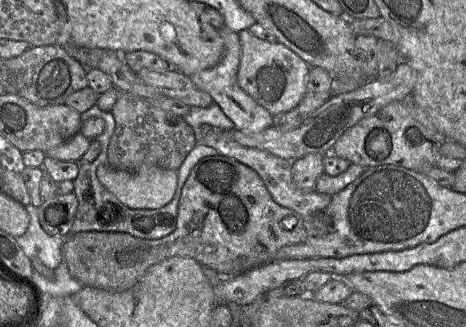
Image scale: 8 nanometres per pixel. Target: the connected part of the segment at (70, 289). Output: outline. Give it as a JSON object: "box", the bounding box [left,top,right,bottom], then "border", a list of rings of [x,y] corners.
{"box":[31,258,84,296],"border":[[[63,258],[54,270],[53,278],[48,279],[34,270],[31,279],[45,296],[72,296],[84,287],[71,276]]]}

